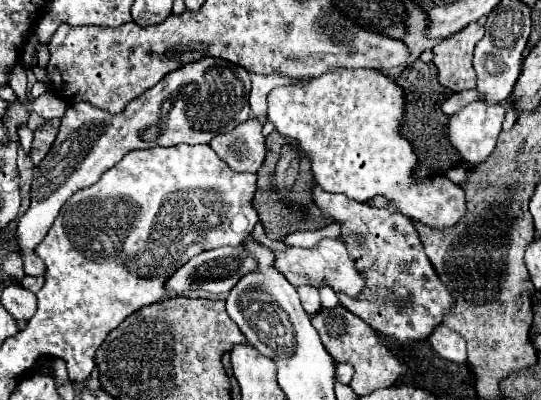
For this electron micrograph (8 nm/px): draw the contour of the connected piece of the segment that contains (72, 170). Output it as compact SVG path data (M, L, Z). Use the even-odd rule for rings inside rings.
M204 57L168 73L158 85L142 93L142 97L130 101L128 107L118 115L110 115L90 103L70 105L62 117L62 125L52 149L42 163L34 167L30 193L32 203L18 221L16 235L18 247L24 251L26 275L44 275L46 267L34 253L34 247L44 239L68 197L84 187L94 185L106 169L114 167L132 149L210 143L216 135L232 131L250 117L248 95L250 73L246 69L230 61L222 61L220 57Z

